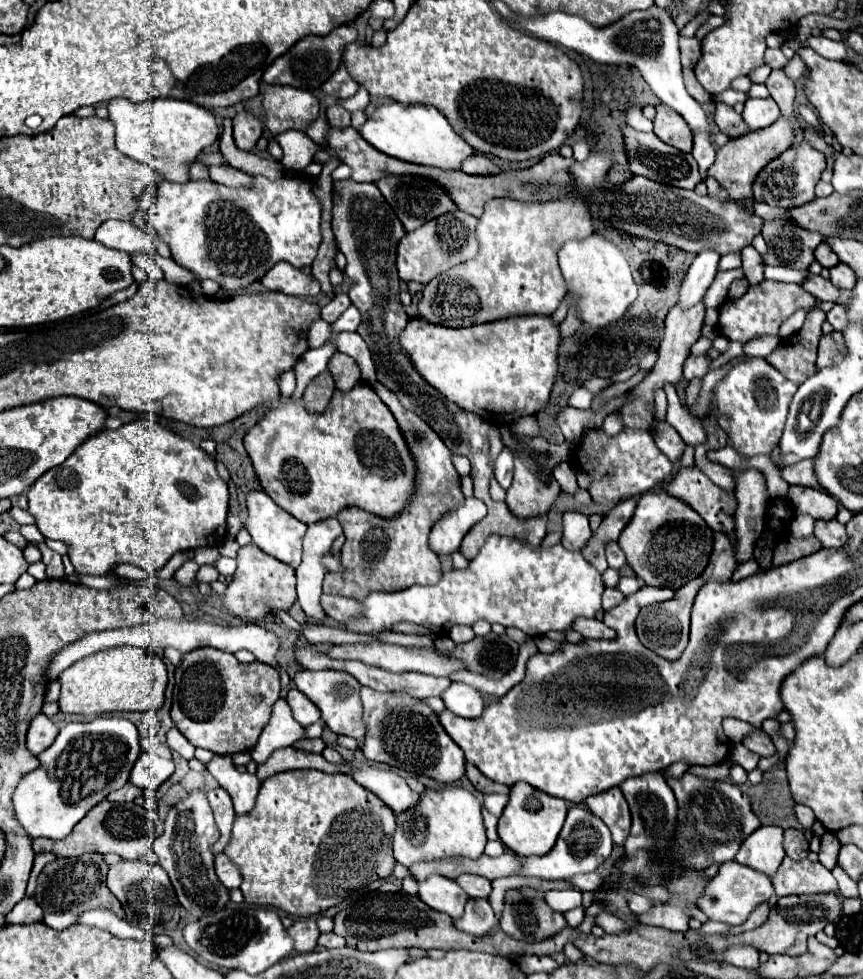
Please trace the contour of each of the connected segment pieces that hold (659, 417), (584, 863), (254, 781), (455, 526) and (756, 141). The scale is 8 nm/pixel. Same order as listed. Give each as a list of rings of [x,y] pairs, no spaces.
[[[658,388],[654,394],[654,402],[656,406],[656,421],[665,421],[666,411],[667,411],[667,398],[664,390]]]
[[[574,804],[568,810],[568,818],[564,822],[562,832],[558,834],[558,840],[554,848],[544,856],[528,856],[520,860],[520,876],[538,876],[544,880],[562,880],[568,876],[594,872],[612,852],[612,836],[606,824],[594,816],[584,804]]]
[[[214,756],[206,768],[220,782],[220,786],[230,794],[234,802],[234,812],[248,814],[260,790],[260,780],[256,778],[256,774],[248,774],[248,772],[240,774],[234,768],[230,756]]]
[[[466,498],[466,502],[438,520],[430,532],[430,548],[436,554],[452,554],[460,548],[466,532],[486,516],[486,504],[478,498]]]
[[[794,116],[792,120],[786,118],[778,118],[772,126],[764,128],[764,130],[756,130],[756,132],[748,132],[740,138],[734,138],[730,142],[726,142],[722,148],[716,150],[716,160],[714,164],[706,170],[706,176],[712,176],[718,180],[720,186],[724,186],[724,190],[728,190],[728,196],[732,200],[744,200],[744,198],[752,198],[752,182],[758,176],[758,172],[776,156],[780,156],[784,150],[788,150],[792,146],[794,140],[794,124],[800,124],[798,118]]]

